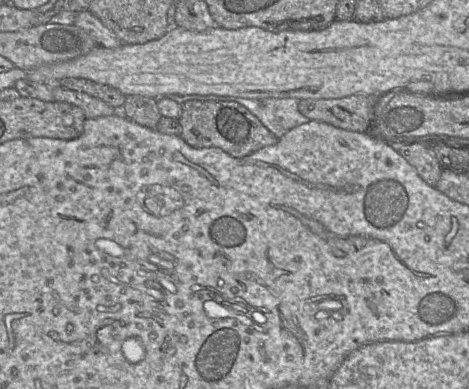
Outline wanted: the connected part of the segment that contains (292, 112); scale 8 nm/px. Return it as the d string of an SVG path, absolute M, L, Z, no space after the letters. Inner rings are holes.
M233 95L223 97L226 97L227 101L245 106L278 139L292 128L310 121L300 113L298 104L301 99L298 98L243 98Z

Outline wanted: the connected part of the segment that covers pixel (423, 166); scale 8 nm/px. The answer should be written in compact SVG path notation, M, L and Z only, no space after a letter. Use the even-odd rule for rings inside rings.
M431 138L405 144L397 152L416 169L428 185L436 187L443 168L433 152Z

